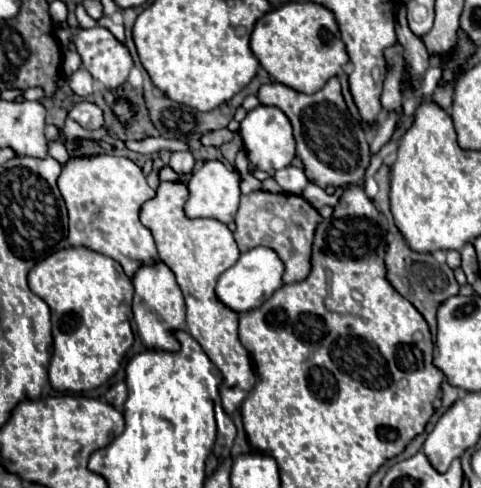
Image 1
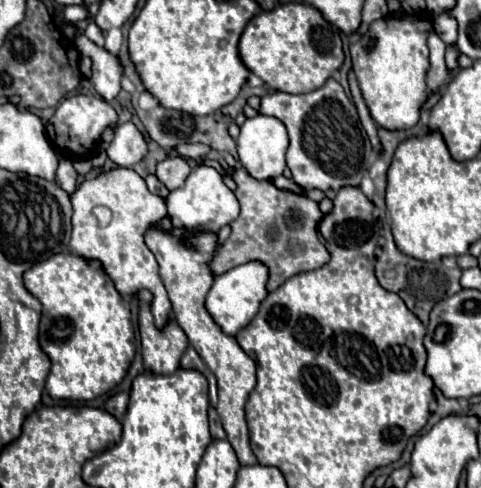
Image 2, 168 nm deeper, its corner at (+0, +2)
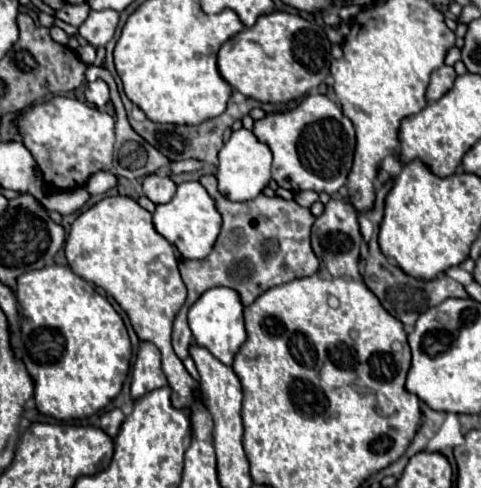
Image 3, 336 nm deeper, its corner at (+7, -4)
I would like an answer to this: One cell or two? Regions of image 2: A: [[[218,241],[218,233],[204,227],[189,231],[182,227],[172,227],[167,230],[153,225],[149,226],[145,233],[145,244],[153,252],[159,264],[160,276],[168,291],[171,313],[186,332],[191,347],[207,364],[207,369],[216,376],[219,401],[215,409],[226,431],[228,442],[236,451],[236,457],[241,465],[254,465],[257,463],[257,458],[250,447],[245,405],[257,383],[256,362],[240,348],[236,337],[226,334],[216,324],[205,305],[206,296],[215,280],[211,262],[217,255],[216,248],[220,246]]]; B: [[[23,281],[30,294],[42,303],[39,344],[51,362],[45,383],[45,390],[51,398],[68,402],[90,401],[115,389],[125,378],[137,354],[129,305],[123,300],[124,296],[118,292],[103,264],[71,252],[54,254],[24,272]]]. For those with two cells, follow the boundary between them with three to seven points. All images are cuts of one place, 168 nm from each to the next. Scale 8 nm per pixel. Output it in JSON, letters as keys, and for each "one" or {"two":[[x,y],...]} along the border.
{"A":"one","B":"one"}

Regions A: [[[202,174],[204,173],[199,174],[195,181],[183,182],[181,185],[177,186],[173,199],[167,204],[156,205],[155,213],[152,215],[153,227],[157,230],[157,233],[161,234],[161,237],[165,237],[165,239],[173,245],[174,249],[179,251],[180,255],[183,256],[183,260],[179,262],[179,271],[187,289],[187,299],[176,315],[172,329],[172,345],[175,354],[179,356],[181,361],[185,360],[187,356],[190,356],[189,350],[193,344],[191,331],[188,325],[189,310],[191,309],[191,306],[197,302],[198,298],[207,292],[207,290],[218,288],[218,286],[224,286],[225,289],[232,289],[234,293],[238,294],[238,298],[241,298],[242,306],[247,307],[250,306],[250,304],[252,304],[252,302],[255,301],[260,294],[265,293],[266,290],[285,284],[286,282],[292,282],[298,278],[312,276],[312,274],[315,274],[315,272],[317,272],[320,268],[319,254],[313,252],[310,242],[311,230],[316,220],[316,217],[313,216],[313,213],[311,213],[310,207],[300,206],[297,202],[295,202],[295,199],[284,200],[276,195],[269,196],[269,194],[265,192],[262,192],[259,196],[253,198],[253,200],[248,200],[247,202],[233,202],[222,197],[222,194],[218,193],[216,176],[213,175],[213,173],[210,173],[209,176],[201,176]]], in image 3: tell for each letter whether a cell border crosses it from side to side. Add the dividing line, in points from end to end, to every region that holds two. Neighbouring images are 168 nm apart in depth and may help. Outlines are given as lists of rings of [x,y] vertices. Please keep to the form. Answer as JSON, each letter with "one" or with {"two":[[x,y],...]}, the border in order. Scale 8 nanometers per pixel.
{"A":{"two":[[197,179],[213,200],[221,224],[212,248],[204,257],[183,260]]}}

